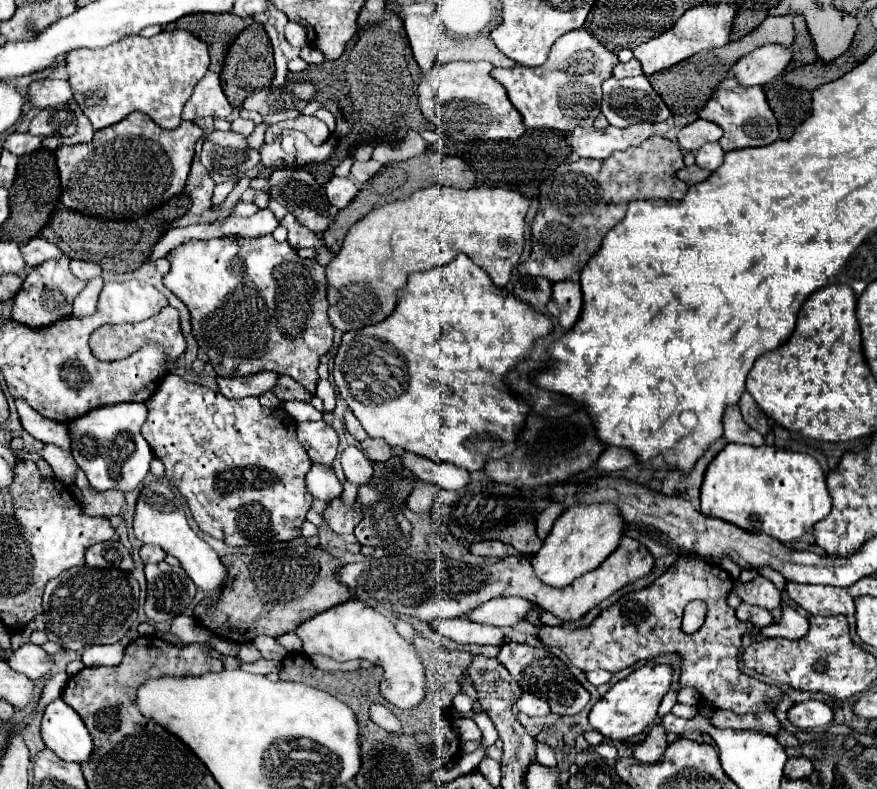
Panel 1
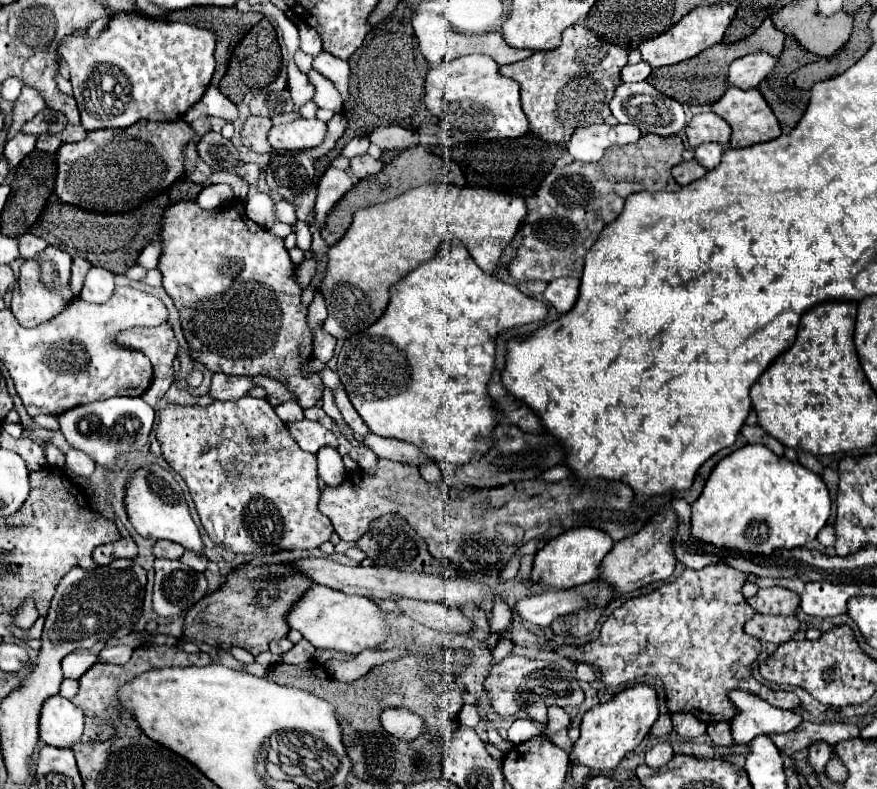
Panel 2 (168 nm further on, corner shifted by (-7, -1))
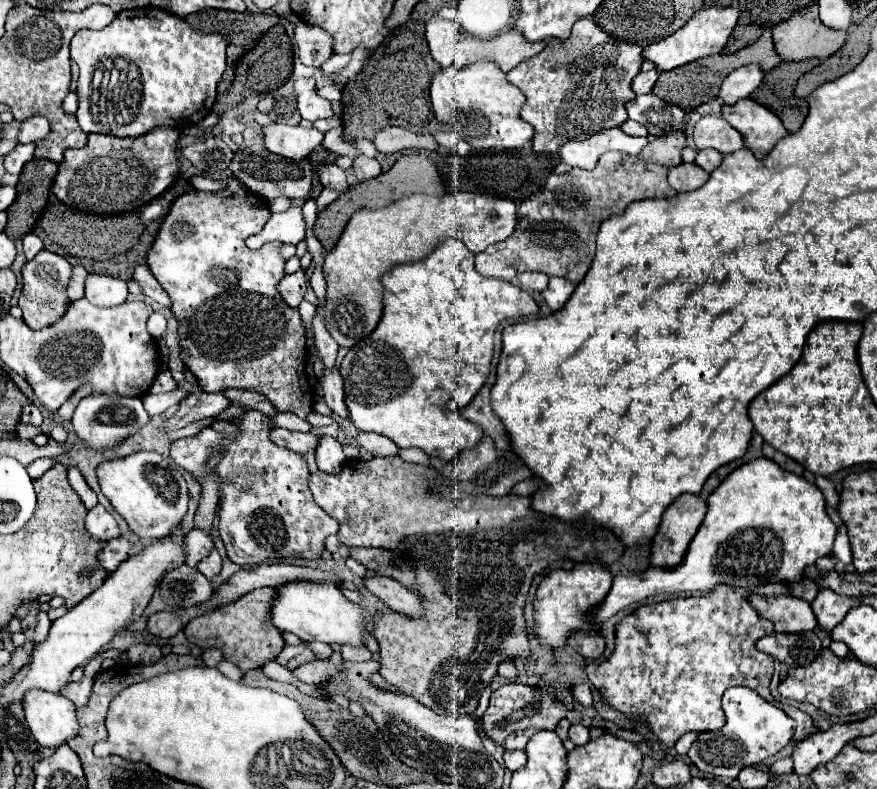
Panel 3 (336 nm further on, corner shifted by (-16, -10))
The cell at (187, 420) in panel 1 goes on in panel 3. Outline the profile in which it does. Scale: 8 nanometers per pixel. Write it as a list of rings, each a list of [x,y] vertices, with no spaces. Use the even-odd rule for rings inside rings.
[[[250,410],[244,414],[244,418],[236,424],[234,436],[224,436],[216,432],[214,428],[204,428],[196,438],[182,438],[176,440],[170,448],[172,460],[190,472],[198,484],[204,484],[204,478],[210,470],[210,458],[220,452],[220,462],[214,468],[220,488],[218,488],[218,532],[222,536],[222,542],[230,554],[230,560],[234,564],[262,564],[266,560],[274,558],[306,558],[306,560],[318,560],[322,552],[326,550],[324,542],[330,534],[338,532],[338,522],[330,518],[312,498],[312,492],[308,488],[308,462],[304,456],[280,448],[272,442],[270,432],[274,424],[272,418],[262,414],[260,410]]]

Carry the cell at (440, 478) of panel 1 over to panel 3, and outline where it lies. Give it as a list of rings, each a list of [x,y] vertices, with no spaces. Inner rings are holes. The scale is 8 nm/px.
[[[360,432],[358,442],[360,442],[362,448],[372,452],[374,456],[398,456],[398,452],[400,452],[400,448],[390,438],[384,438],[380,434]]]

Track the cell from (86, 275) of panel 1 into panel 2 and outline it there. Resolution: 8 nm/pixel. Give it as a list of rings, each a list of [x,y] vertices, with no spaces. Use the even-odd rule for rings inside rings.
[[[75,257],[75,259],[73,259],[71,283],[69,283],[69,287],[71,287],[71,291],[73,291],[75,295],[79,295],[81,287],[83,287],[83,277],[85,277],[87,269],[91,269],[91,263],[89,263],[89,261],[85,261],[85,259],[81,259],[81,257]]]

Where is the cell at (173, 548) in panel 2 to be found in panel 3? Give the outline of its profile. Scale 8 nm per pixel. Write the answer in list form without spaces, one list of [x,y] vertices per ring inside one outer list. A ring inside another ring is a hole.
[[[192,530],[184,542],[184,564],[196,566],[212,550],[212,546],[214,544],[208,534],[204,534],[202,530]]]

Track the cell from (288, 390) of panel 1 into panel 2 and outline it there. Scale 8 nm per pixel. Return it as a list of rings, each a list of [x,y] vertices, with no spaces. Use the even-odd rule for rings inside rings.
[[[257,375],[257,377],[253,377],[253,383],[255,383],[257,387],[263,387],[263,389],[265,389],[267,401],[269,401],[273,407],[277,407],[277,405],[281,405],[281,403],[285,403],[285,401],[295,399],[295,395],[289,393],[287,387],[285,387],[283,383],[279,383],[279,381],[275,381],[275,379]]]

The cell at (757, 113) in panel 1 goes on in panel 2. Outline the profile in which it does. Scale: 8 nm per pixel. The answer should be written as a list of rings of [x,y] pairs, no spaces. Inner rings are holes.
[[[729,87],[723,97],[719,101],[715,101],[713,105],[713,111],[723,117],[733,133],[731,133],[731,143],[729,147],[737,149],[737,147],[751,147],[755,143],[765,143],[765,141],[771,141],[775,137],[781,135],[781,127],[773,115],[773,111],[769,109],[769,105],[765,103],[763,95],[757,91],[757,89],[749,89],[749,91],[741,91],[741,89],[735,89],[735,87]]]

